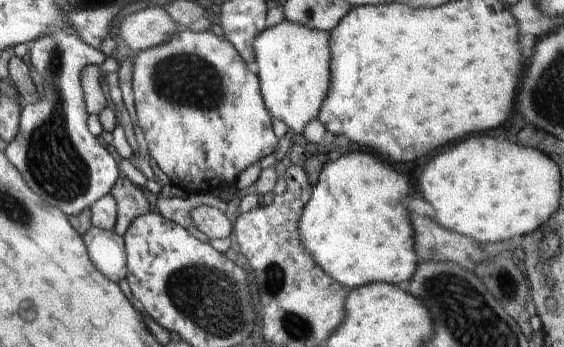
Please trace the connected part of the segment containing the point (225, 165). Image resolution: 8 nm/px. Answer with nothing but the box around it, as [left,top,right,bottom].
[132,29,278,193]

